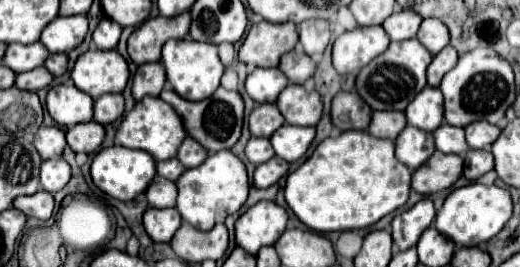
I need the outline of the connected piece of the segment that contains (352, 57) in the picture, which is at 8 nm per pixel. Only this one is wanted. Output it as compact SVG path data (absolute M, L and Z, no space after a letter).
M383 26L355 28L333 42L333 66L339 74L357 74L389 46Z

